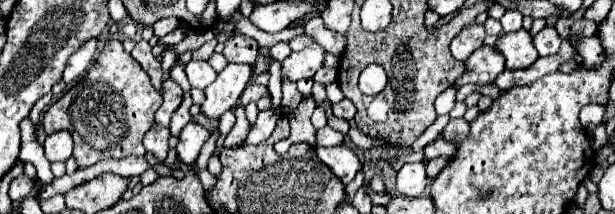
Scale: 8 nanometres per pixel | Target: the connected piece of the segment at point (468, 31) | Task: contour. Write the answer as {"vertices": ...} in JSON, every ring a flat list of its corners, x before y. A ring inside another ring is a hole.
{"vertices":[[470,24,466,26,450,44,450,50,452,50,452,56,456,60,466,60,476,48,482,46,484,42,484,26,480,24]]}

